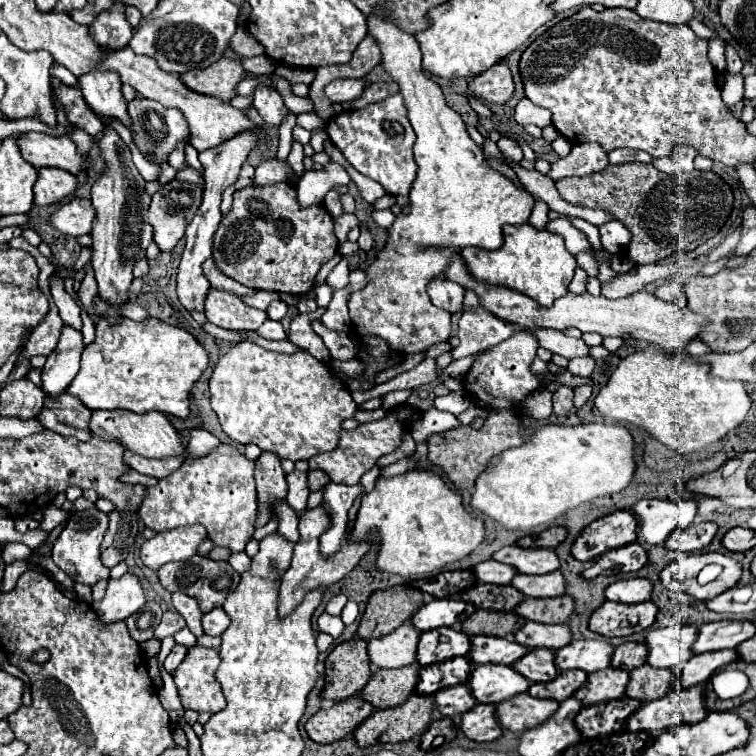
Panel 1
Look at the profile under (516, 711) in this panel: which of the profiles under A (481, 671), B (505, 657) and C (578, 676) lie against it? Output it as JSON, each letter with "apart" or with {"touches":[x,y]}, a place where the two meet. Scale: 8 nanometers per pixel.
{"A":{"touches":[510,698]},"B":"apart","C":{"touches":[541,698]}}

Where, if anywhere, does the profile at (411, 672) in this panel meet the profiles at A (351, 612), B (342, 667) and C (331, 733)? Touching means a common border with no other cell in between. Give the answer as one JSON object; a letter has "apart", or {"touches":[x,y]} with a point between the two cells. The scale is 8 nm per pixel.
{"A":"apart","B":{"touches":[366,683]},"C":{"touches":[366,701]}}

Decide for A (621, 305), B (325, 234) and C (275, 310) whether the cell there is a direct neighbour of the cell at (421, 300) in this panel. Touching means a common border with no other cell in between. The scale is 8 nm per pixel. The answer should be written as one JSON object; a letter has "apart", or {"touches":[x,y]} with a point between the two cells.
{"A":{"touches":[451,258]},"B":"apart","C":"apart"}

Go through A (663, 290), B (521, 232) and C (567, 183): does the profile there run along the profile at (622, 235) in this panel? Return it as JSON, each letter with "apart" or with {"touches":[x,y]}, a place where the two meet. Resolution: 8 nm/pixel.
{"A":"apart","B":"apart","C":{"touches":[628,230]}}

